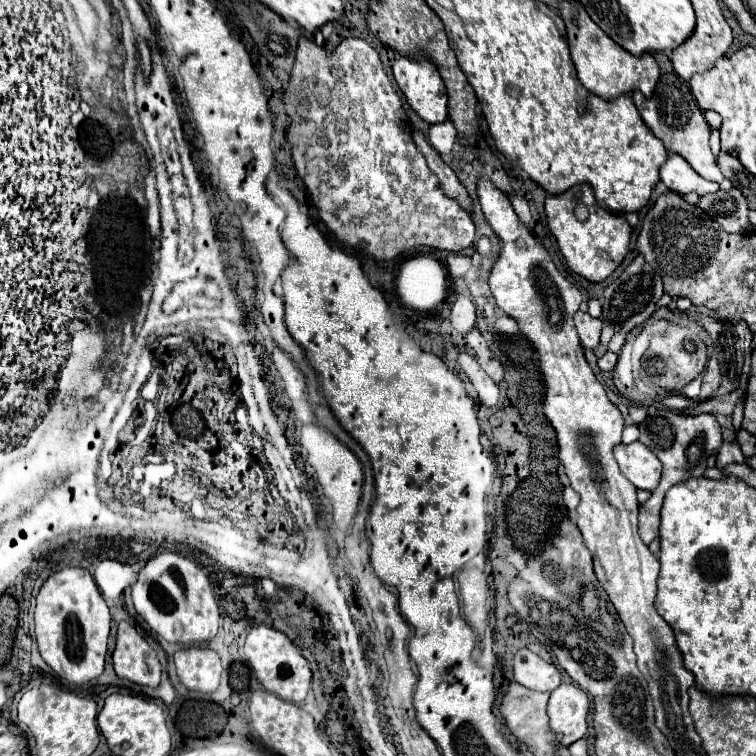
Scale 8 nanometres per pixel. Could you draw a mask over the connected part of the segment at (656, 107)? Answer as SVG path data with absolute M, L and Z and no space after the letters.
M656 54L656 58L660 62L662 76L660 76L660 82L658 82L658 86L654 90L654 96L648 98L644 102L644 106L642 106L642 110L640 110L642 120L664 142L664 146L666 146L668 152L680 154L702 178L716 182L722 190L730 190L732 184L722 176L722 172L718 170L716 158L710 152L710 126L706 124L704 112L696 104L696 98L692 96L690 84L684 82L684 80L680 80L674 74L672 64L670 64L670 60L666 56L658 56Z

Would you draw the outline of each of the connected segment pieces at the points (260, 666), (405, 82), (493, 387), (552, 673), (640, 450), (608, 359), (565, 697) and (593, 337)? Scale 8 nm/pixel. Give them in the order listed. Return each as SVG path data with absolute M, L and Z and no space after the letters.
M260 624L260 626L250 630L246 644L244 644L244 652L246 652L246 658L250 660L250 664L254 668L256 678L260 680L260 684L268 692L280 696L286 702L294 702L294 704L298 704L306 698L306 694L310 690L310 682L312 682L310 664L302 656L300 648L286 634Z
M398 54L392 72L408 104L424 122L438 124L448 118L446 88L432 62L426 58L410 60Z
M462 352L458 356L458 364L464 370L464 374L470 378L470 382L474 384L474 388L476 388L482 404L488 406L488 408L494 408L498 404L498 398L500 398L498 384L480 368L480 364L476 362L476 358L472 354Z
M522 648L514 656L514 680L530 690L552 692L562 682L562 676L554 664Z
M640 442L618 444L614 448L614 458L622 474L642 490L654 490L662 476L662 464L650 448Z
M606 352L600 360L598 360L598 368L602 372L612 372L616 368L616 362L618 362L618 356L612 354L612 352Z
M560 684L548 702L550 728L556 734L562 734L560 744L570 746L580 740L588 730L588 712L590 698L586 692L576 688L574 684Z
M576 312L574 322L576 322L576 328L578 328L578 336L580 336L582 346L594 350L598 346L598 340L600 340L602 322L598 318L592 318L586 312Z

